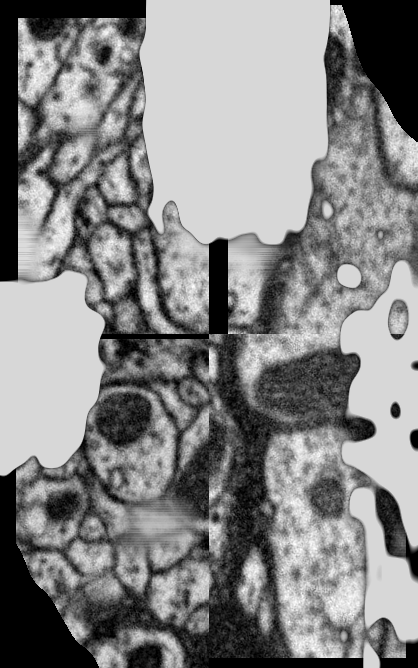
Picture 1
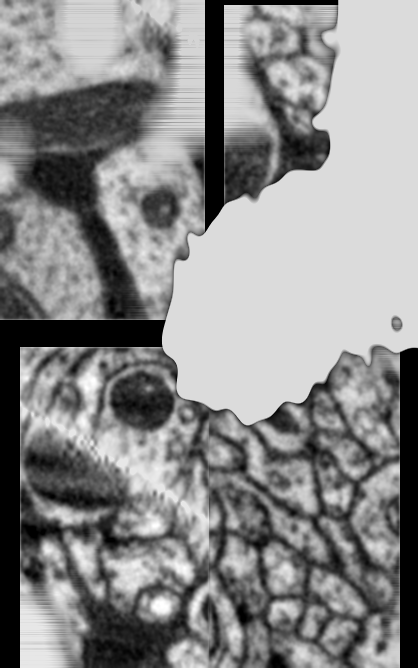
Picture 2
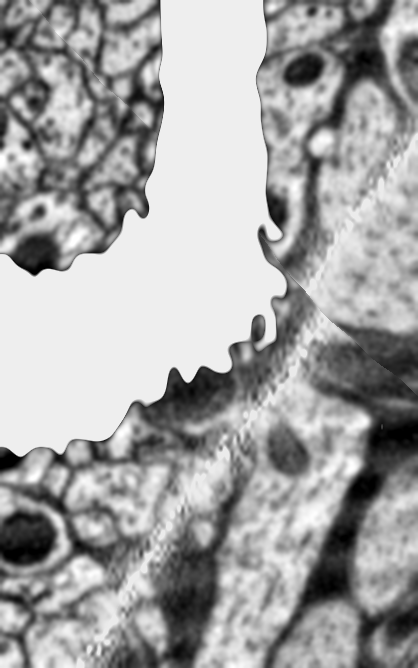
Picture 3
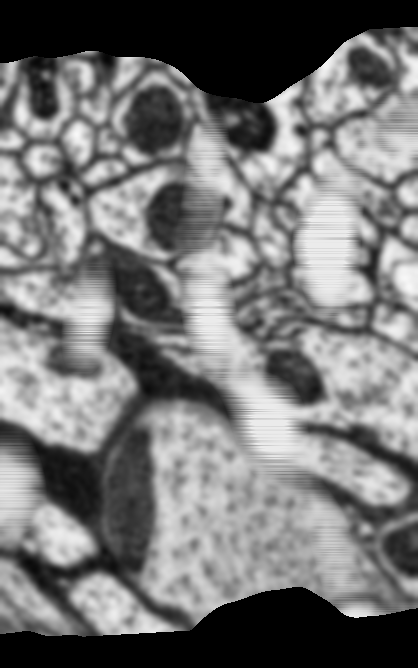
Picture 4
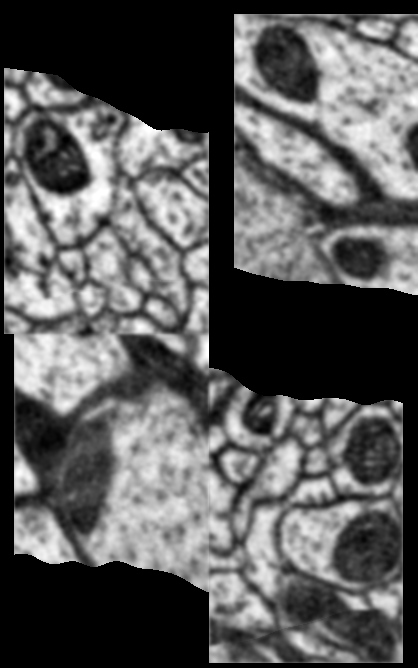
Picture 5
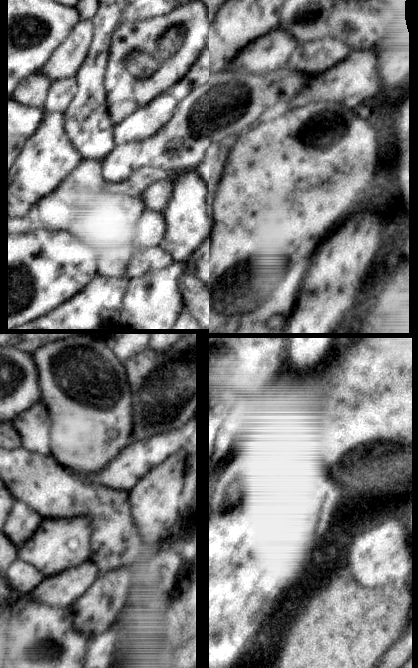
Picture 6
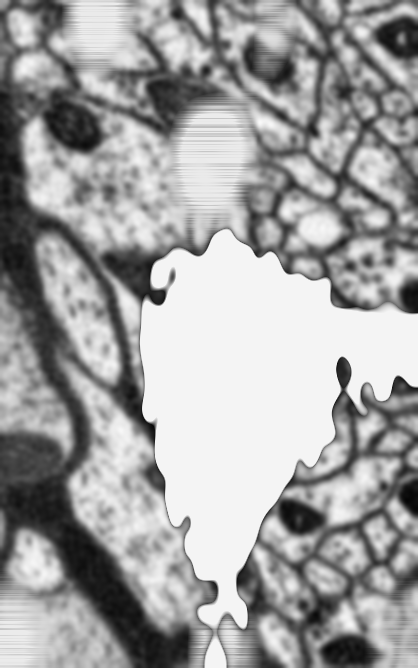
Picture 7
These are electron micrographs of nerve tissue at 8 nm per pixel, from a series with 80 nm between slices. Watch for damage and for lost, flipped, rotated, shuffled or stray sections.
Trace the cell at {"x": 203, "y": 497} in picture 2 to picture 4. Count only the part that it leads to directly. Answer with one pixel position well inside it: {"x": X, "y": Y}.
{"x": 44, "y": 160}

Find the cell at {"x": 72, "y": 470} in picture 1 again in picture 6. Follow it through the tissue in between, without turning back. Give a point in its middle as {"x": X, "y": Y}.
{"x": 99, "y": 305}

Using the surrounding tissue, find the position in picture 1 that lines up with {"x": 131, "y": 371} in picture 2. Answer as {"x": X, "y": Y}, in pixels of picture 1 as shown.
{"x": 125, "y": 391}

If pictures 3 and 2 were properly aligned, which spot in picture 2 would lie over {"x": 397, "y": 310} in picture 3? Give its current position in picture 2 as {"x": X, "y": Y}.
{"x": 32, "y": 74}

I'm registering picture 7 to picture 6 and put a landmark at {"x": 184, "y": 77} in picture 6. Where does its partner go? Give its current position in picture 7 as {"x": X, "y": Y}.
{"x": 240, "y": 83}

